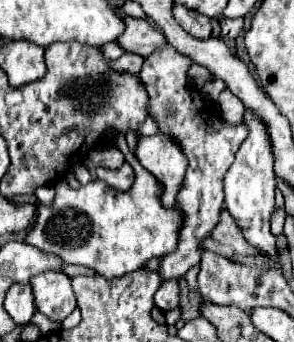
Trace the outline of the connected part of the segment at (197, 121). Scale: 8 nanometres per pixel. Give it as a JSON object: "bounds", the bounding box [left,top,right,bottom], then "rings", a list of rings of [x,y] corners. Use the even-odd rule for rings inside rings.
{"bounds":[138,43,248,279],"rings":[[[170,43],[158,47],[150,55],[146,55],[142,71],[138,73],[140,83],[144,85],[148,93],[148,113],[156,121],[158,131],[162,135],[172,137],[178,141],[182,153],[188,159],[188,169],[184,173],[182,189],[176,197],[176,207],[182,213],[182,227],[178,235],[178,245],[176,249],[166,255],[160,263],[160,273],[162,279],[176,277],[180,279],[192,265],[200,263],[200,241],[210,233],[214,227],[214,221],[218,221],[218,213],[224,205],[224,175],[234,163],[234,155],[240,149],[242,141],[248,137],[248,125],[238,123],[230,125],[226,123],[216,105],[200,95],[190,83],[186,83],[186,75],[190,69],[192,61],[190,57],[178,53]]]}

